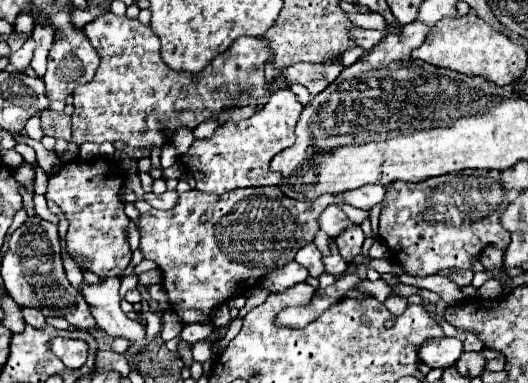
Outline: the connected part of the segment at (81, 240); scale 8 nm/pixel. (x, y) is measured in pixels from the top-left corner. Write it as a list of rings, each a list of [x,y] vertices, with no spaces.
[[[110,157],[76,159],[64,163],[58,173],[48,175],[46,199],[54,201],[70,223],[66,233],[66,251],[82,271],[92,271],[100,279],[118,277],[132,259],[132,251],[126,241],[128,217],[118,195],[124,179],[124,171]]]

